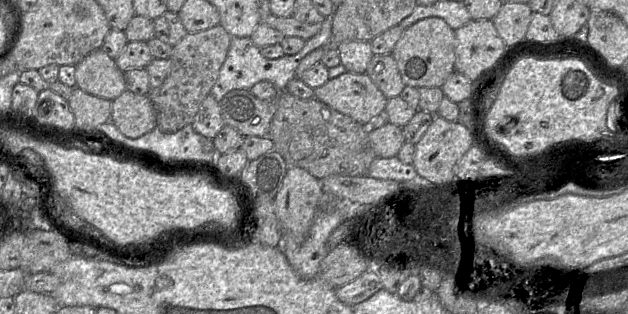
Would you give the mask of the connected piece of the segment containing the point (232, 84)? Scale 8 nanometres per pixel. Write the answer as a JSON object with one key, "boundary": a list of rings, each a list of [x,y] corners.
{"boundary":[[[325,17],[320,31],[305,41],[303,48],[294,55],[283,55],[277,59],[267,59],[261,54],[261,48],[253,44],[250,38],[232,38],[225,61],[219,71],[219,76],[210,94],[219,103],[232,90],[250,90],[256,83],[268,81],[279,92],[284,92],[287,84],[296,77],[296,69],[300,61],[310,52],[330,46],[332,29],[331,17]]]}

